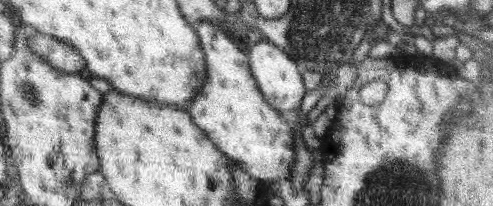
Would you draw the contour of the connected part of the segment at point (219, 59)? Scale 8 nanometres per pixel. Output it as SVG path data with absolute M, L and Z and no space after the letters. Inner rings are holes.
M209 22L197 23L197 36L200 41L205 41L205 53L209 53L213 77L209 79L209 85L203 85L193 97L193 109L187 105L186 111L192 113L193 121L219 149L238 162L252 178L269 185L289 179L295 159L293 129L279 110L267 105L264 94L259 93L256 78L247 65L247 55Z

